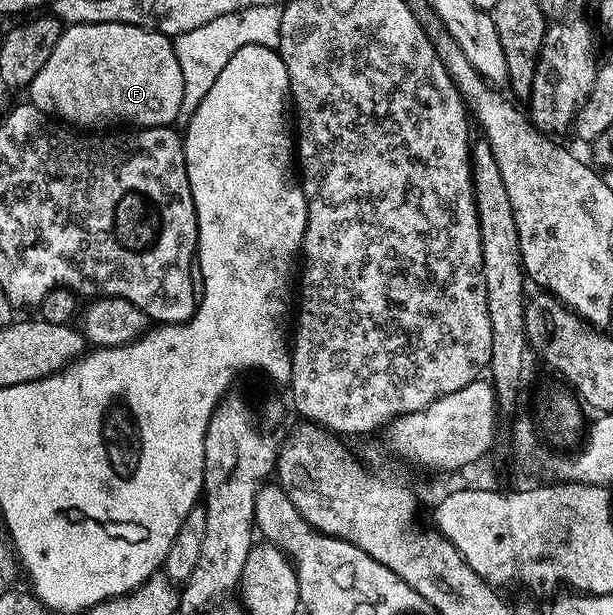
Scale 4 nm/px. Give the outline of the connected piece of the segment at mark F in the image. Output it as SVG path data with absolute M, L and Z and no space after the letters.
M118 23L66 26L61 32L55 49L51 49L51 57L47 57L47 65L43 65L43 69L39 69L39 73L35 73L35 77L29 83L27 94L30 95L28 98L35 101L36 106L42 108L46 115L59 117L62 124L72 125L74 128L81 127L84 123L89 127L97 127L100 123L121 123L117 125L128 125L133 129L167 127L176 124L181 113L183 69L179 69L179 61L175 57L175 49L173 48L173 39L158 31L148 31L147 29L139 29L135 25L119 25Z

